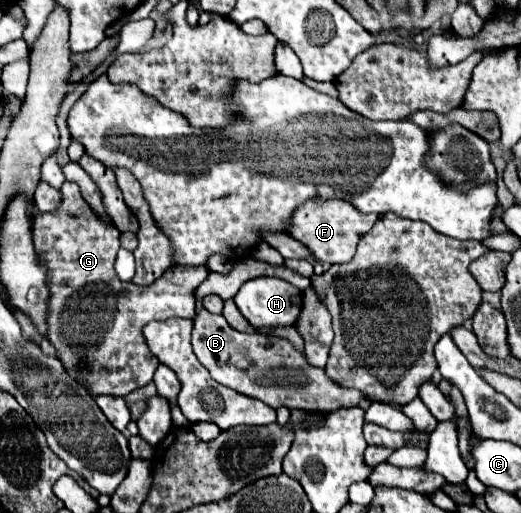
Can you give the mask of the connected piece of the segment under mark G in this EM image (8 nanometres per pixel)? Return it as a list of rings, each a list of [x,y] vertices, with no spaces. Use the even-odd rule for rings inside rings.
[[[65,181],[63,187],[61,187],[61,193],[63,193],[63,201],[61,201],[61,207],[55,211],[55,213],[39,213],[35,219],[33,219],[33,241],[35,241],[35,247],[41,255],[41,261],[45,263],[47,267],[47,281],[49,281],[49,289],[51,289],[51,297],[49,297],[49,341],[51,345],[57,349],[59,353],[59,359],[61,363],[65,365],[65,369],[69,371],[75,371],[77,373],[77,379],[85,381],[89,391],[93,395],[115,395],[115,397],[125,397],[129,395],[131,391],[147,385],[151,379],[153,379],[153,373],[155,373],[155,367],[159,365],[157,359],[153,359],[153,355],[149,355],[149,349],[145,347],[145,339],[141,339],[141,327],[145,327],[145,323],[149,321],[165,321],[165,319],[171,319],[171,317],[185,317],[185,319],[193,319],[195,315],[195,295],[193,291],[197,289],[197,285],[201,281],[205,281],[205,277],[209,275],[209,269],[207,267],[193,267],[193,265],[173,265],[169,267],[155,283],[151,283],[149,287],[139,287],[139,285],[133,285],[133,283],[123,283],[117,275],[115,275],[115,269],[113,269],[113,263],[115,263],[115,255],[119,251],[119,231],[111,225],[111,223],[101,223],[91,207],[85,203],[85,199],[81,197],[81,191],[77,187],[77,183],[71,183],[71,181]],[[79,361],[89,361],[89,371],[83,373],[77,369]]]

